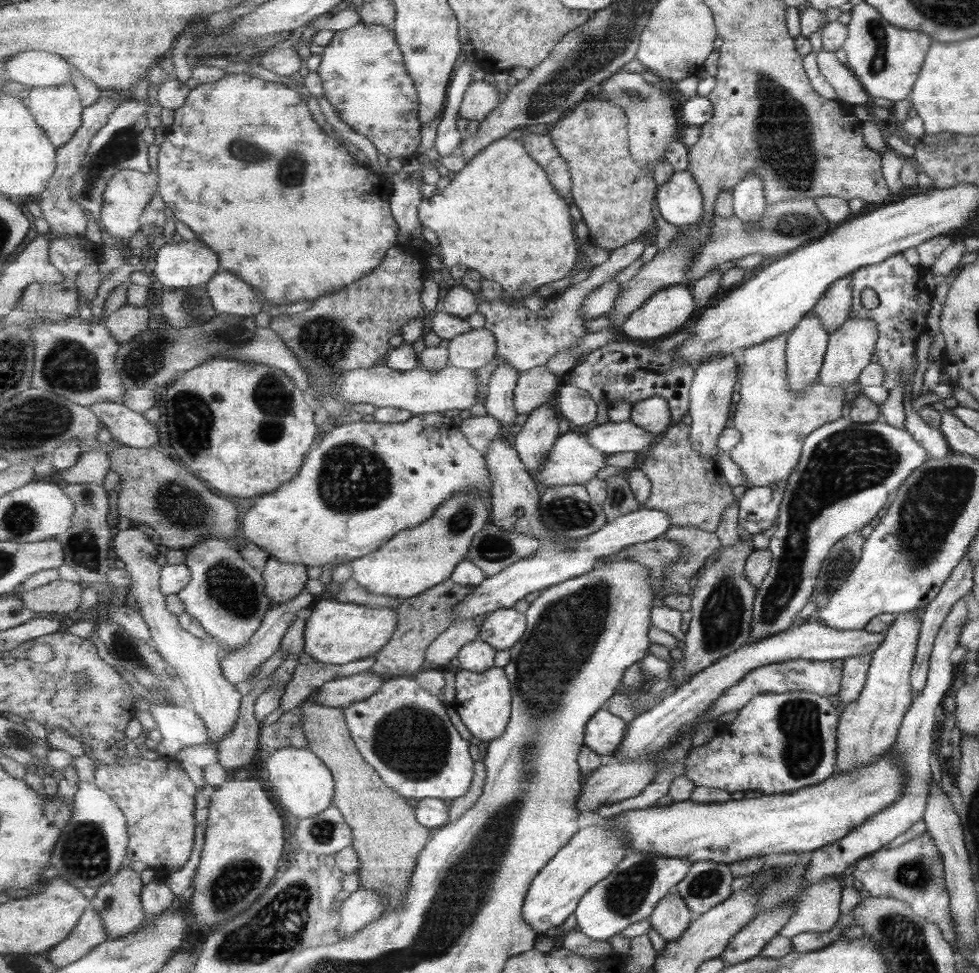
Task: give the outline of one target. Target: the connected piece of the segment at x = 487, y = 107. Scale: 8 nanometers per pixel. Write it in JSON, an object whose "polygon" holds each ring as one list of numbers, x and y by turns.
{"polygon":[[474,81,465,94,461,116,483,123,498,106,502,105,502,92,490,82]]}

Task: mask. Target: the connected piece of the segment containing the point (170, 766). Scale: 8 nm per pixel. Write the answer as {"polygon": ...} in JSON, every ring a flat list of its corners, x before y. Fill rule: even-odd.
{"polygon":[[139,756,115,764,100,764,95,783,112,795,129,819,130,861,141,860,161,879,180,872,188,864,196,835,200,834,196,820,196,794,200,787,180,762,167,756,156,760]]}

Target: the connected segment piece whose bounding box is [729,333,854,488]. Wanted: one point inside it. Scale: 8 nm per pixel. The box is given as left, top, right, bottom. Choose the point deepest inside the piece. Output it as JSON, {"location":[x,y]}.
{"location":[774,420]}

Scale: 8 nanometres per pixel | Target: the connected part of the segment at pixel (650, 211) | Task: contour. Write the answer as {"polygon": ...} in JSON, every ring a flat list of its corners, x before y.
{"polygon":[[604,98,583,101,550,129,554,142,557,143,563,157,568,160,573,172,573,196,582,211,583,220,589,227,590,243,609,252,630,244,656,223,654,200,659,192,658,182,653,171,642,169,633,158,629,126,630,118,626,110]]}

